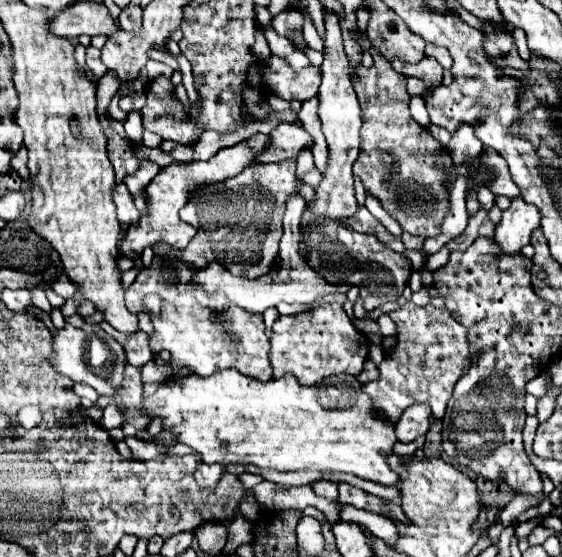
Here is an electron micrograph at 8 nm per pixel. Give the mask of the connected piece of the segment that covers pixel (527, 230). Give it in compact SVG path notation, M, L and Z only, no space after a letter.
M515 197L511 207L503 211L493 239L505 255L515 255L529 243L531 231L539 227L539 221L539 209L525 203L523 197Z

